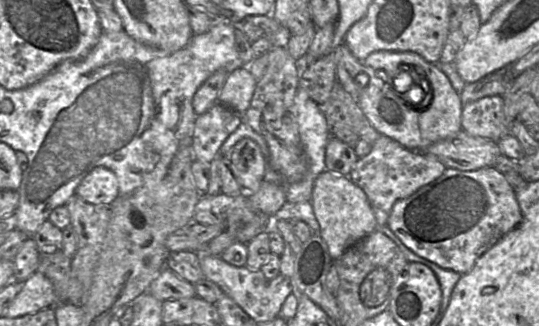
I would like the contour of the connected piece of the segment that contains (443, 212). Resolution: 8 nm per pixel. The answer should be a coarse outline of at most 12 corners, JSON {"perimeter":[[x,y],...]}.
{"perimeter":[[446,168],[392,206],[416,255],[465,274],[522,218],[496,168]]}

